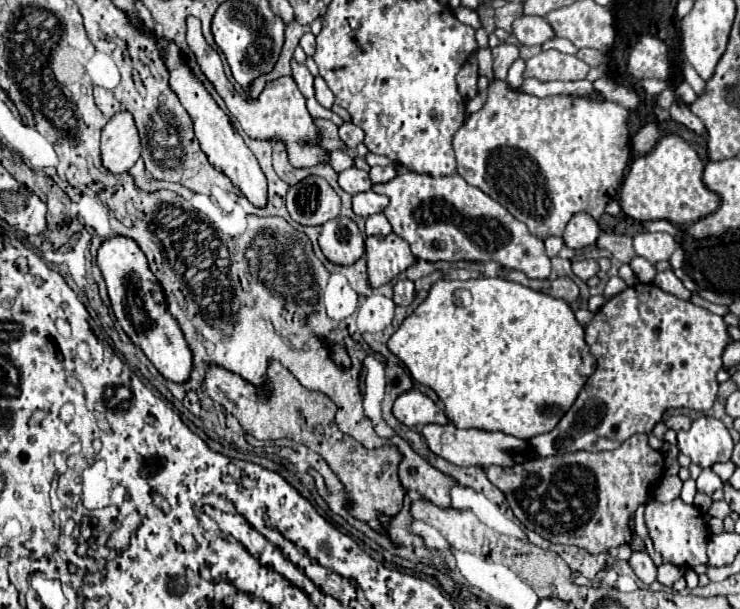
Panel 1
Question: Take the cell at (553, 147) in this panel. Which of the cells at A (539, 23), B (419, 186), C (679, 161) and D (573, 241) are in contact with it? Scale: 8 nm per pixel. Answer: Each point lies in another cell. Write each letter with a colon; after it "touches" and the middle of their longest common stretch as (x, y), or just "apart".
A: apart
B: touches (500, 204)
C: touches (623, 177)
D: touches (579, 212)

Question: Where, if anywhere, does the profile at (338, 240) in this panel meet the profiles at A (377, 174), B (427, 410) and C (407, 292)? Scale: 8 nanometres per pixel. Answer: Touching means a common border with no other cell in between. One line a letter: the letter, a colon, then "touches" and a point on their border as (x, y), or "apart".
A: apart
B: apart
C: apart

